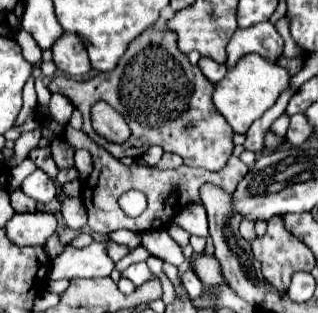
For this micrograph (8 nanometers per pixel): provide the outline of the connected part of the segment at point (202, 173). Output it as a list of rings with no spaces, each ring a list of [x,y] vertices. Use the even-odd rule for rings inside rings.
[[[70,123],[64,125],[62,137],[66,139],[66,143],[72,149],[86,149],[92,155],[94,169],[92,169],[90,177],[86,179],[86,183],[82,187],[82,199],[84,199],[84,205],[88,209],[88,227],[92,231],[104,233],[104,235],[108,235],[108,233],[112,233],[116,229],[130,229],[130,231],[136,231],[136,233],[144,233],[144,231],[152,231],[152,229],[160,231],[162,225],[170,223],[172,217],[176,213],[180,213],[186,205],[202,203],[200,187],[204,183],[214,183],[214,185],[226,189],[228,193],[232,193],[236,189],[236,181],[242,179],[248,173],[248,167],[238,157],[230,157],[228,163],[220,171],[192,169],[192,167],[186,167],[186,165],[180,165],[178,169],[158,169],[158,167],[132,163],[130,167],[126,167],[118,159],[114,159],[110,153],[100,149],[84,131],[78,131],[78,129],[70,127]],[[128,189],[138,189],[148,199],[146,211],[142,215],[138,215],[138,217],[128,217],[118,205],[120,195],[126,193]]]

